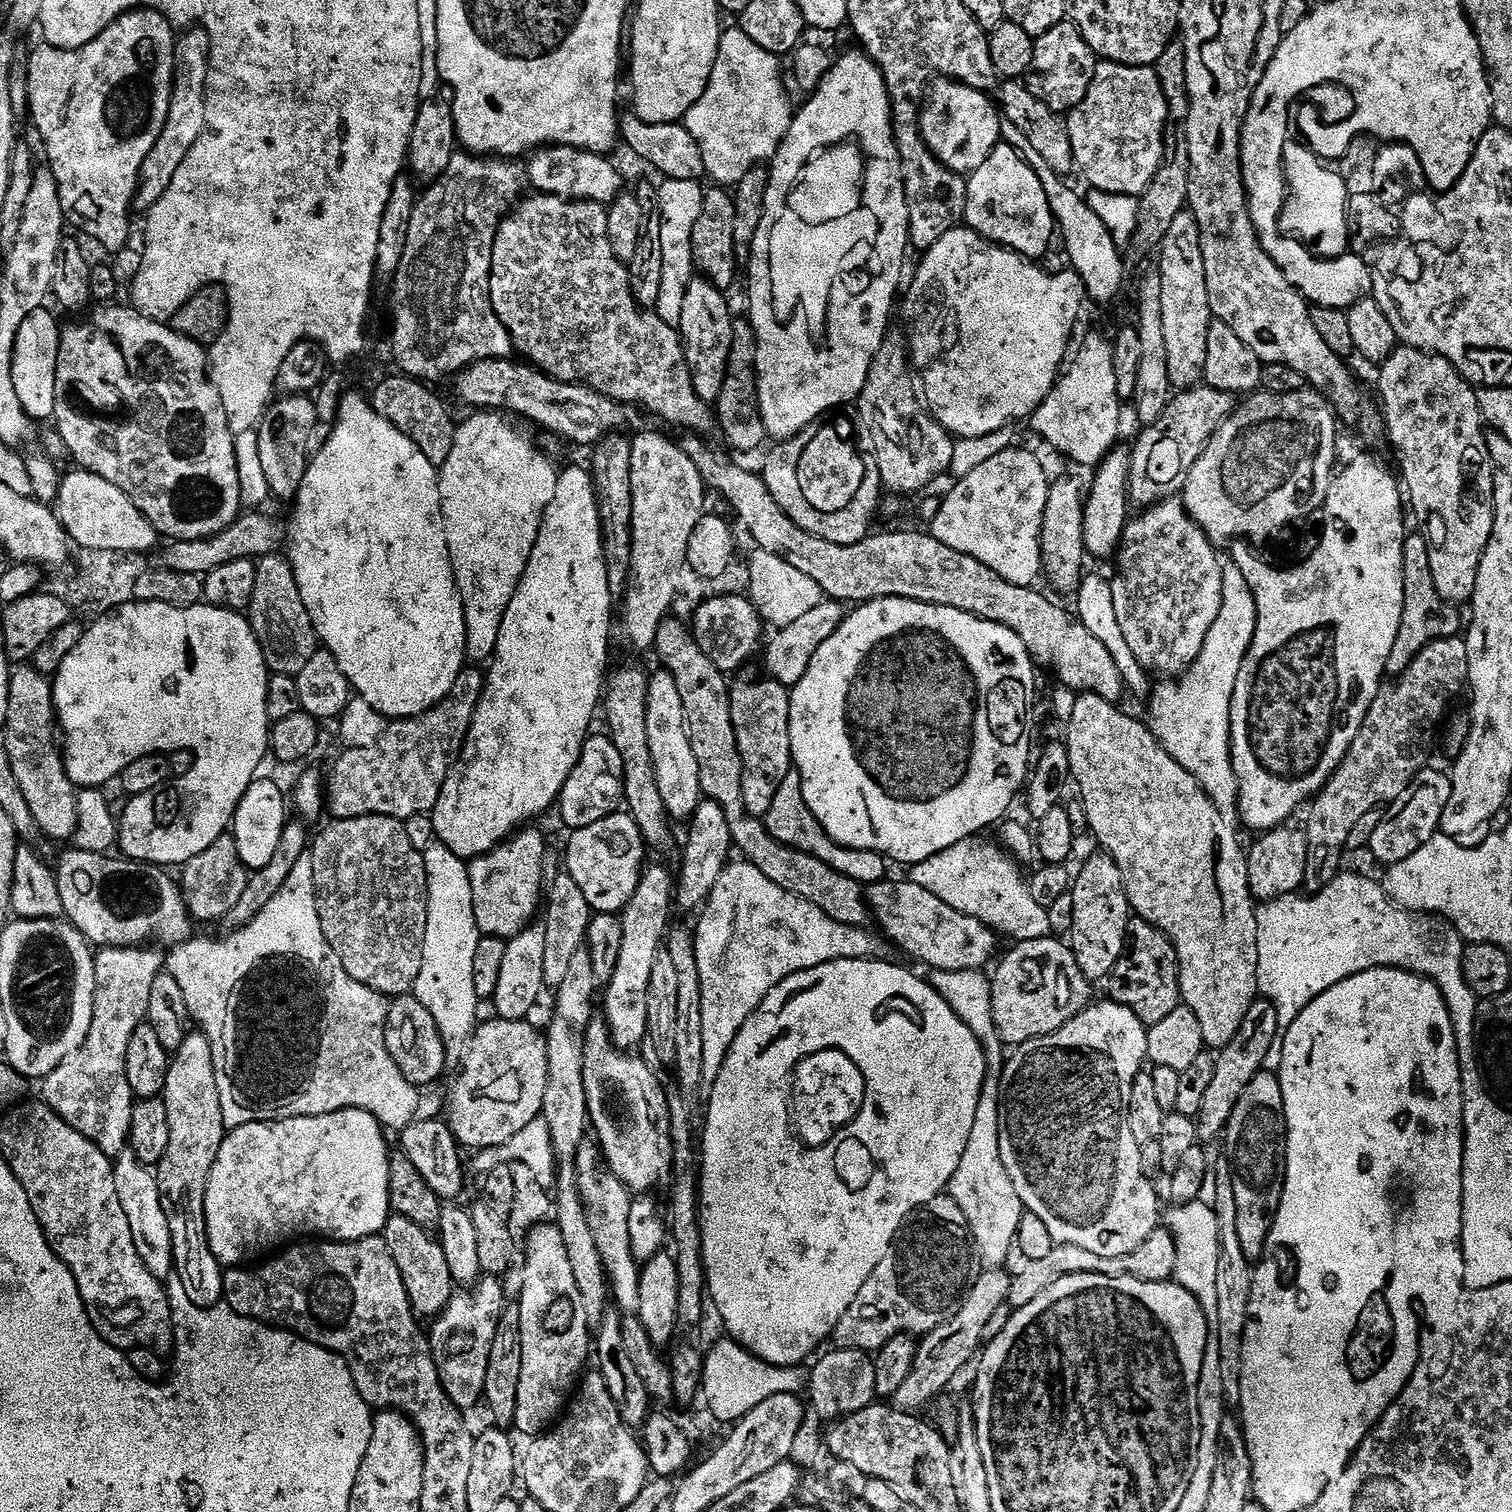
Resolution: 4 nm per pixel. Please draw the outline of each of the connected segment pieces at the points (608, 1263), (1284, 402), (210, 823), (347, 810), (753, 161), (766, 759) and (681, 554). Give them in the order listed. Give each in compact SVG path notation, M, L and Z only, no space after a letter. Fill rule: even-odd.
M588 1142L581 1144L580 1153L576 1155L580 1199L584 1201L585 1209L588 1211L588 1221L594 1230L598 1250L602 1254L604 1270L608 1273L611 1299L621 1313L635 1314L638 1310L638 1282L641 1265L637 1264L630 1250L630 1206L634 1196L624 1183L602 1171L598 1163L597 1149L593 1145L592 1149L590 1144Z
M1257 390L1251 393L1245 399L1248 401L1245 404L1243 401L1232 411L1228 420L1222 422L1222 426L1218 426L1218 430L1194 462L1184 483L1182 499L1196 525L1206 533L1213 544L1223 546L1227 540L1232 540L1235 536L1248 538L1248 512L1240 512L1240 508L1236 508L1236 504L1232 504L1232 500L1224 496L1224 488L1220 488L1220 464L1224 464L1224 452L1228 452L1228 444L1232 444L1233 438L1240 433L1240 428L1248 428L1248 424L1256 424L1256 420L1276 420L1276 416L1291 418L1294 414L1303 414L1308 398L1307 391L1274 394Z
M132 600L129 604L124 604L116 611L111 611L107 615L101 615L99 618L93 619L94 622L90 623L84 629L84 637L78 642L78 646L74 646L74 650L70 650L70 654L66 654L66 662L62 662L62 666L57 670L54 679L52 680L52 697L56 703L56 719L62 729L62 747L64 749L64 765L68 771L68 777L72 779L72 783L76 785L77 789L83 790L86 788L100 788L117 779L122 770L126 770L126 766L130 766L130 762L138 762L138 758L143 756L149 756L155 752L161 754L171 754L174 752L189 751L192 753L194 759L192 762L192 768L186 774L169 779L167 784L158 786L154 790L150 790L146 794L138 794L131 797L127 801L128 805L124 808L124 816L119 817L118 820L118 848L121 853L129 860L138 860L142 864L158 864L161 866L169 866L168 864L177 864L177 866L183 866L190 862L190 858L198 858L198 854L202 854L202 850L206 850L206 846L214 846L214 842L218 842L218 838L225 835L229 831L232 819L236 816L238 806L242 802L242 798L246 794L248 785L253 780L257 779L258 773L256 772L260 768L260 763L264 760L264 755L267 757L270 752L270 721L266 714L266 690L268 689L268 663L264 660L264 655L260 649L260 643L258 638L254 634L252 625L248 622L247 615L241 614L239 611L231 608L215 608L213 604L207 602L201 602L199 604L192 604L188 608L182 606L170 606L166 602L142 602L141 600Z
M476 666L465 667L464 671L458 674L458 678L454 682L454 686L450 690L450 694L442 702L438 702L432 708L428 708L422 714L417 716L405 716L403 718L396 718L385 727L383 734L378 738L378 742L374 742L374 746L366 746L365 748L350 748L341 751L341 756L337 758L336 765L332 768L332 773L327 773L326 776L326 808L331 815L338 820L349 820L350 818L358 818L359 816L392 816L395 820L406 821L412 815L422 815L424 813L431 813L432 807L438 802L438 798L442 794L442 786L448 777L448 771L452 769L453 763L464 744L464 739L468 737L468 727L474 716L474 710L480 701L480 694L484 689L485 673L480 672Z
M738 26L728 27L721 33L718 58L710 74L710 82L698 98L694 107L684 115L683 125L698 142L702 152L704 171L717 185L735 186L756 165L771 161L783 145L788 127L792 125L794 108L788 105L788 96L784 93L784 84L780 76L779 57L763 50L749 35Z
M748 680L731 689L732 721L736 727L736 741L742 758L742 802L746 810L756 819L763 818L770 810L770 803L774 802L774 794L778 794L778 786L786 778L786 774L793 771L792 747L790 746L790 702L792 697L785 685L777 680Z
M644 432L641 436L631 437L630 470L628 485L632 495L632 553L630 554L630 579L623 593L624 609L618 612L618 632L621 632L636 648L651 649L656 642L658 626L669 619L672 603L676 600L676 591L680 588L680 578L686 572L690 534L694 526L706 514L704 492L706 485L698 466L687 456L683 447L656 432Z

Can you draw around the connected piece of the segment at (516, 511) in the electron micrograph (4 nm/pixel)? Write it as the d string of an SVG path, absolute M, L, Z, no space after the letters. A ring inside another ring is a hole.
M476 410L471 415L469 420L461 424L459 421L452 437L452 449L443 457L438 468L440 509L444 515L454 578L464 603L468 656L487 661L496 648L506 606L516 593L528 565L546 506L550 506L550 498L554 498L558 468L511 424L513 421L507 415L496 410Z

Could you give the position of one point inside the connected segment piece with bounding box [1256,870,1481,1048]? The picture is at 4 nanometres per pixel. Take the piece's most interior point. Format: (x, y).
(1306, 944)

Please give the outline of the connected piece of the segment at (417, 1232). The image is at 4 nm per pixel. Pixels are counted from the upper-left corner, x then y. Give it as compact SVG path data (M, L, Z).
M395 1214L389 1215L382 1235L386 1246L390 1246L390 1254L398 1266L398 1274L402 1274L413 1313L420 1318L439 1316L458 1288L450 1274L450 1265L446 1263L446 1254L439 1239L429 1229L418 1226L418 1222L410 1222L410 1218Z

